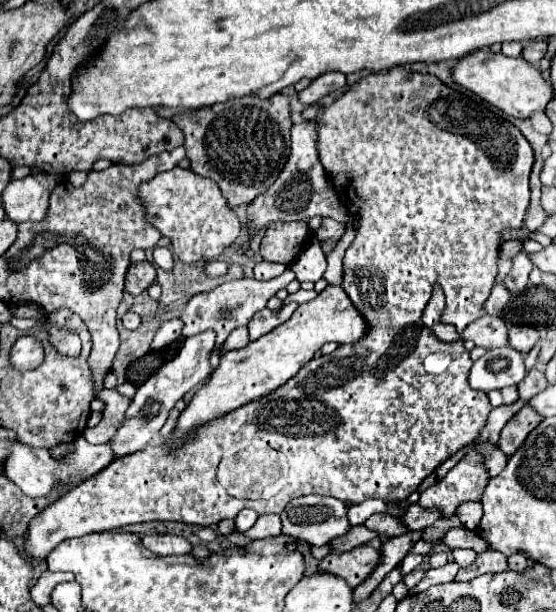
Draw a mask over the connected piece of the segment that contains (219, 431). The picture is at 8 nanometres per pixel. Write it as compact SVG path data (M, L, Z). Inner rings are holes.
M394 67L386 73L374 73L374 75L360 79L340 99L336 99L332 105L328 105L320 111L320 117L318 117L320 163L330 179L336 179L336 175L350 175L350 189L354 195L350 195L350 199L348 199L348 211L360 221L356 239L352 241L352 245L346 249L346 255L344 255L344 283L342 283L342 289L348 293L350 301L356 305L356 309L360 313L364 313L366 321L370 321L368 333L360 339L360 349L356 349L356 345L340 345L330 355L310 359L306 365L302 365L300 373L294 375L290 381L286 381L278 391L272 391L270 395L266 395L258 401L252 401L252 405L244 405L242 409L228 413L226 417L222 417L222 421L214 421L214 425L206 425L206 429L198 431L198 435L192 443L184 445L178 451L168 451L166 445L156 445L156 447L148 445L146 449L142 449L142 453L134 453L130 457L112 461L106 469L102 469L102 473L96 473L94 477L90 477L90 481L84 481L82 485L74 487L72 491L62 495L58 501L48 505L42 513L38 513L38 517L34 517L34 521L30 523L30 529L26 533L28 555L32 555L36 559L46 559L46 555L64 539L82 537L88 533L108 531L114 527L124 527L124 525L144 523L144 521L180 521L180 523L188 523L188 525L210 527L210 525L218 525L224 519L234 519L244 507L254 509L258 515L282 513L282 509L286 507L286 503L290 499L300 497L300 495L310 495L310 493L330 495L330 497L344 501L346 505L358 505L366 499L382 499L386 503L396 503L396 501L406 499L410 493L414 493L418 489L418 485L450 455L454 455L458 449L462 449L478 439L478 435L484 429L486 419L492 411L492 405L484 391L476 391L468 383L468 373L472 367L470 353L436 353L434 357L426 357L428 349L450 349L452 345L456 345L460 349L462 341L454 341L454 343L438 341L422 325L422 319L418 321L418 313L422 313L426 303L430 301L432 285L440 283L442 291L446 295L446 309L444 309L446 323L454 323L458 327L458 331L462 331L468 323L472 323L474 319L484 315L482 303L488 299L490 289L498 275L496 259L498 259L498 249L502 243L502 231L504 229L520 229L524 225L524 215L526 215L526 209L530 203L528 177L530 177L532 163L534 163L534 151L530 149L530 143L526 141L526 137L512 123L502 119L502 115L494 107L484 105L478 99L468 99L468 97L472 97L472 95L466 95L452 87L446 87L434 75L420 75L420 73L408 71L404 67ZM490 153L498 153L498 159L494 159ZM402 325L404 327L410 325L410 329L418 329L418 333L426 333L426 337L422 337L422 341L418 341L418 333L410 333L410 337L402 337L402 335L398 335L398 333L402 333ZM396 339L410 339L410 345L406 345L406 349L422 353L422 355L406 357L404 355L406 351L402 351L402 349L400 351L394 349L394 353L390 353L389 348L391 345L396 345Z

